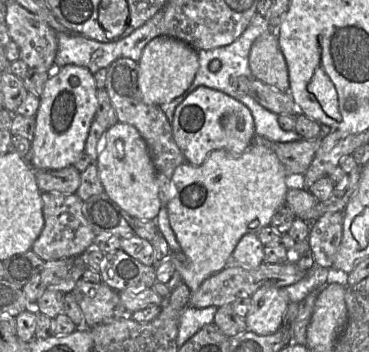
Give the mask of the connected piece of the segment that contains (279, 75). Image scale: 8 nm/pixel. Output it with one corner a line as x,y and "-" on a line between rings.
276,30
263,33
253,42
249,65
253,78
277,91
290,92
288,66
280,49

